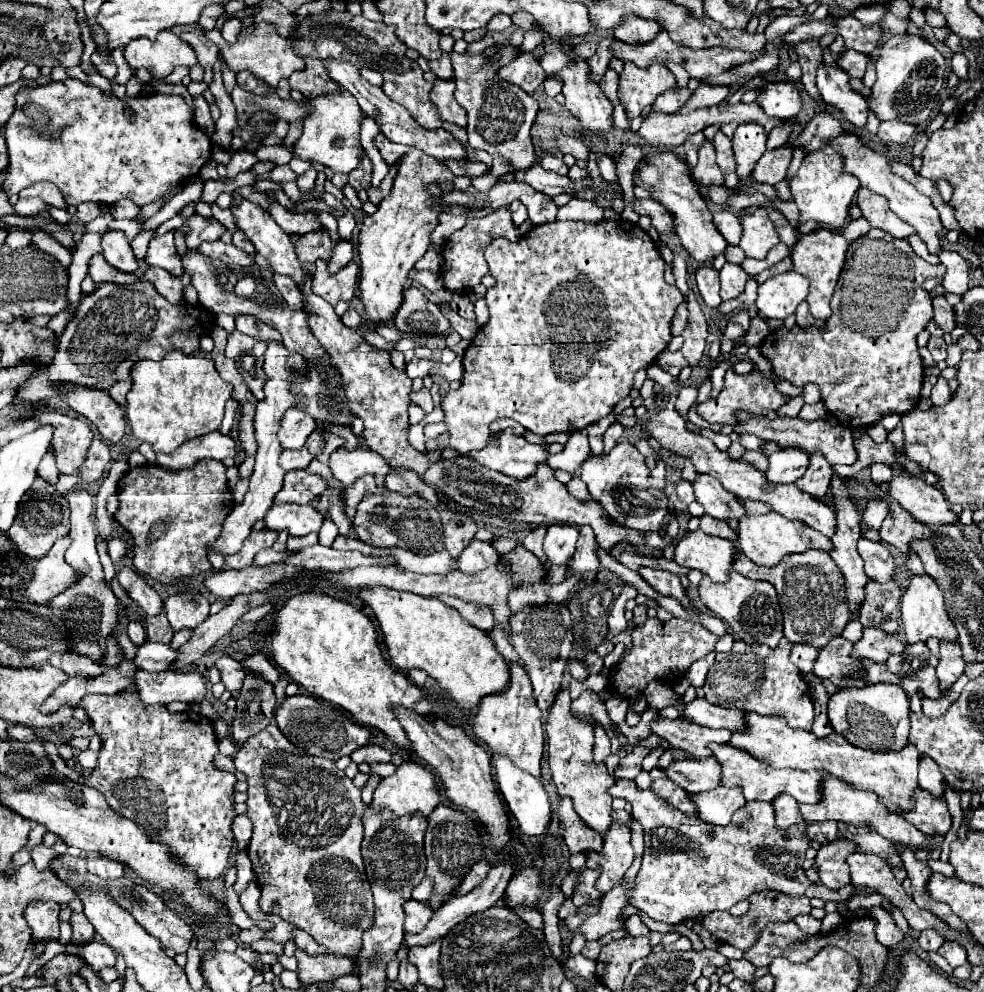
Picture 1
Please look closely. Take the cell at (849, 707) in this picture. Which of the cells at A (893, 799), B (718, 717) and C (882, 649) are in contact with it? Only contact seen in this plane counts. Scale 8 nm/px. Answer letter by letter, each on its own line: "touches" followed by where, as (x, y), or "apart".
A: touches (867, 748)
B: apart
C: apart

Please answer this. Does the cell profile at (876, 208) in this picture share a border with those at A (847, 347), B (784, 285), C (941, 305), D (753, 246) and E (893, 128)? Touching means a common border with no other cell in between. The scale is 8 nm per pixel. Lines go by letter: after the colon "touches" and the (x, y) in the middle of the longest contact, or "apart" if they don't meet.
A: touches (888, 233)
B: apart
C: apart
D: apart
E: apart

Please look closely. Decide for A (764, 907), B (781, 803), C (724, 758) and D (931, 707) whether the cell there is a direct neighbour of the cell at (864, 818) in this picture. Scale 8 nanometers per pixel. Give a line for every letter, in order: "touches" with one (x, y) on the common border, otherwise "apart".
A: apart
B: touches (799, 812)
C: touches (819, 796)
D: apart

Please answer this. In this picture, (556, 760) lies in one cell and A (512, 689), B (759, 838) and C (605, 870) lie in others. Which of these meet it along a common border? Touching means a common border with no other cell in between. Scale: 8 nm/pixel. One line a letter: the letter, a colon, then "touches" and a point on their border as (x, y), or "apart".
A: touches (544, 727)
B: touches (608, 787)
C: touches (607, 828)

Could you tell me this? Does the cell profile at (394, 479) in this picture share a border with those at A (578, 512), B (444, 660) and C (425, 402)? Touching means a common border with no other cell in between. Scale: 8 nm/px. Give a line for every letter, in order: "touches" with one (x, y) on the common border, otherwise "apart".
A: touches (429, 485)
B: apart
C: apart

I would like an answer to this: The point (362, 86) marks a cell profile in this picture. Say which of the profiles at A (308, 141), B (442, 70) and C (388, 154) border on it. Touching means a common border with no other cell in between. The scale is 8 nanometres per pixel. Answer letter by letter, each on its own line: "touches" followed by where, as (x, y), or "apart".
A: touches (356, 101)
B: apart
C: touches (392, 141)

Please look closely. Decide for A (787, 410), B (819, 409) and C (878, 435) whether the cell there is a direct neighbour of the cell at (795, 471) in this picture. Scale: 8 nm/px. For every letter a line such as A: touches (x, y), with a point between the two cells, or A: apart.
A: apart
B: apart
C: apart

